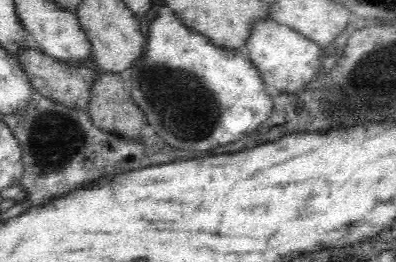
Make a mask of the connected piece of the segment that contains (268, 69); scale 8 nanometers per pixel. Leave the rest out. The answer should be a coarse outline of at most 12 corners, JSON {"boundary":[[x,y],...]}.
{"boundary":[[271,18],[242,51],[270,94],[319,77],[318,44]]}

